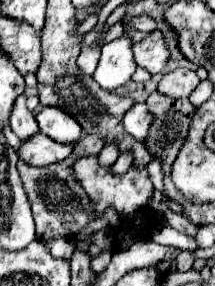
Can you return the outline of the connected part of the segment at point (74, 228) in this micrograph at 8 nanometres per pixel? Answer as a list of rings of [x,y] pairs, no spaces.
[[[84,136],[76,144],[76,150],[62,162],[56,162],[56,164],[44,166],[44,168],[34,168],[34,166],[26,164],[24,160],[18,162],[18,172],[20,172],[20,178],[28,192],[32,214],[36,220],[36,240],[44,242],[44,240],[52,240],[52,238],[74,238],[88,222],[92,222],[92,218],[86,210],[88,196],[80,188],[80,184],[72,178],[70,164],[82,156],[90,156],[90,154],[96,156],[96,154],[100,154],[102,148],[104,148],[104,140],[100,140],[100,136]]]

